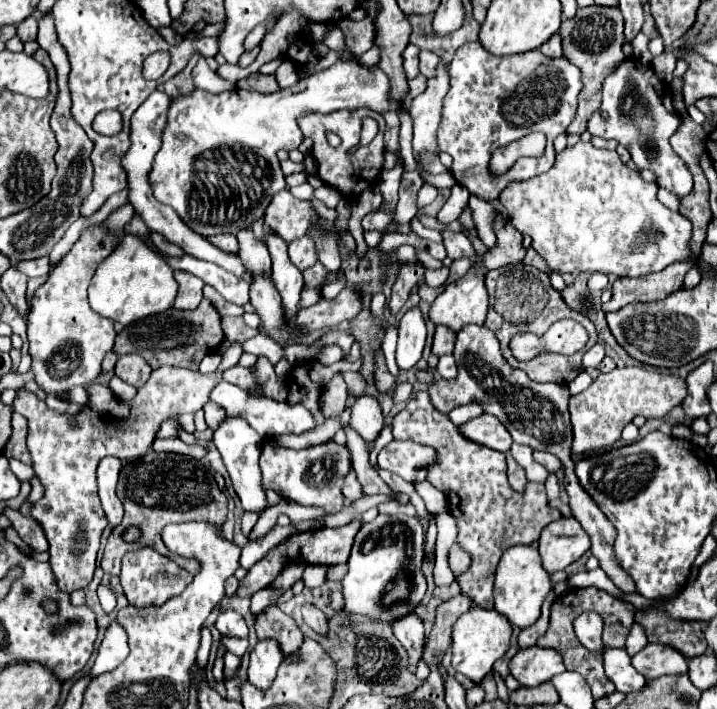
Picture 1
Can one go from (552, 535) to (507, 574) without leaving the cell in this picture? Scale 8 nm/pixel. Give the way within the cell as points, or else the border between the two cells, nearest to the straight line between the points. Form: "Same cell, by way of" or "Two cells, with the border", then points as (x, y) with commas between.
Two cells, with the border (536, 545), (538, 545), (539, 548), (543, 568), (548, 573), (551, 574)

